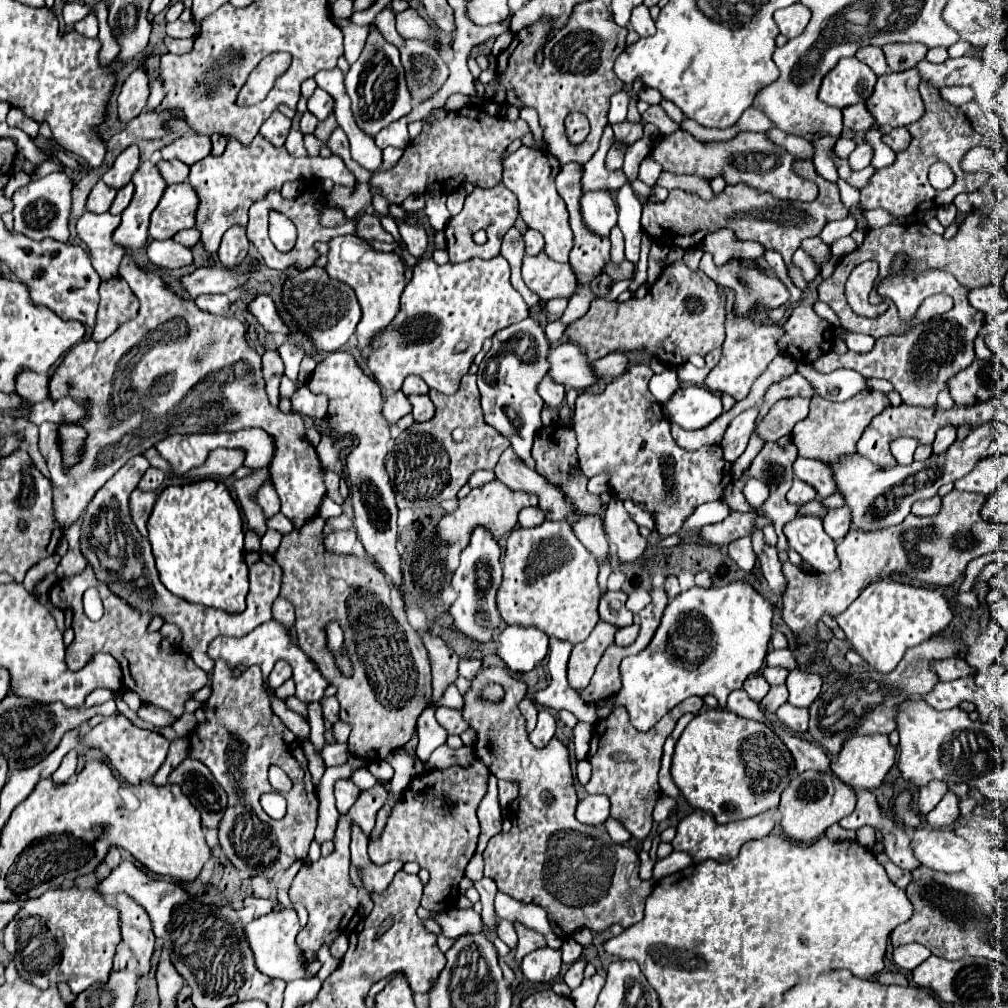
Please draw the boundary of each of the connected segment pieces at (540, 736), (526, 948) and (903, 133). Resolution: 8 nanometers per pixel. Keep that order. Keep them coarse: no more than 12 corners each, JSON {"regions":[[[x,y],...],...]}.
{"regions":[[[548,710],[538,712],[538,724],[528,734],[536,748],[544,748],[556,730]],[[514,922],[518,932],[516,960],[544,948],[546,938]],[[892,128],[882,136],[894,152],[910,144],[908,128]]]}

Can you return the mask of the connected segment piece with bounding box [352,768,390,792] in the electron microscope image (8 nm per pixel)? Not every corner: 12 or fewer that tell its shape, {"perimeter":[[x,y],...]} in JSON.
{"perimeter":[[360,768],[352,774],[362,790],[372,788],[376,784],[390,792],[390,782],[380,782],[370,774],[368,768]]}

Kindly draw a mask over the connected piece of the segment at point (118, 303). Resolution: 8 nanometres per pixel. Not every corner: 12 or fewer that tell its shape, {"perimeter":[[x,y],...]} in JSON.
{"perimeter":[[120,276],[100,284],[94,336],[106,340],[138,314],[138,298]]}

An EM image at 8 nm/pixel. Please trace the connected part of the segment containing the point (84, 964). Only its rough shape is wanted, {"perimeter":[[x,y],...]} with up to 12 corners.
{"perimeter":[[48,890],[4,930],[22,978],[74,994],[108,980],[118,910]]}

